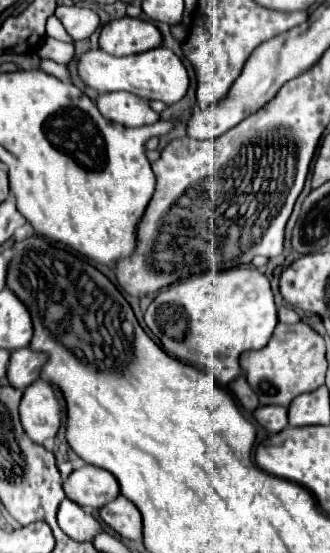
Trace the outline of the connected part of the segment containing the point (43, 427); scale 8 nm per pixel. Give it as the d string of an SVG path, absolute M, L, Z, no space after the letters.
M46 380L32 382L20 402L20 420L26 434L36 444L54 438L62 426L62 406L54 392L54 386Z

